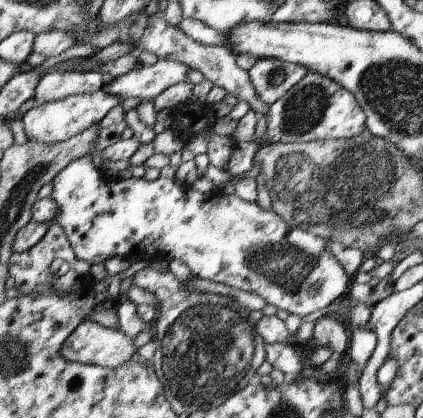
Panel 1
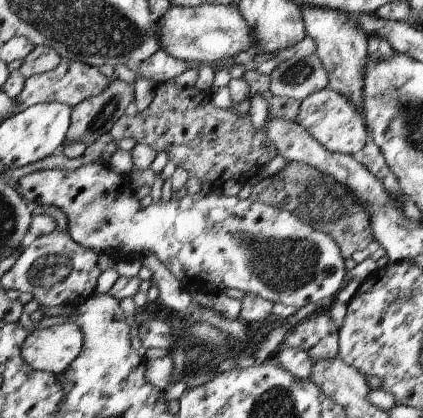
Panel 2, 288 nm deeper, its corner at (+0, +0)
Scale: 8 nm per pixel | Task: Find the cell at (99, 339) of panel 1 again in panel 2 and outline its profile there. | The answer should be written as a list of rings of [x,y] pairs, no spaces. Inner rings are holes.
[[[77,324],[31,328],[21,344],[21,358],[37,372],[61,374],[79,356],[83,334]]]

